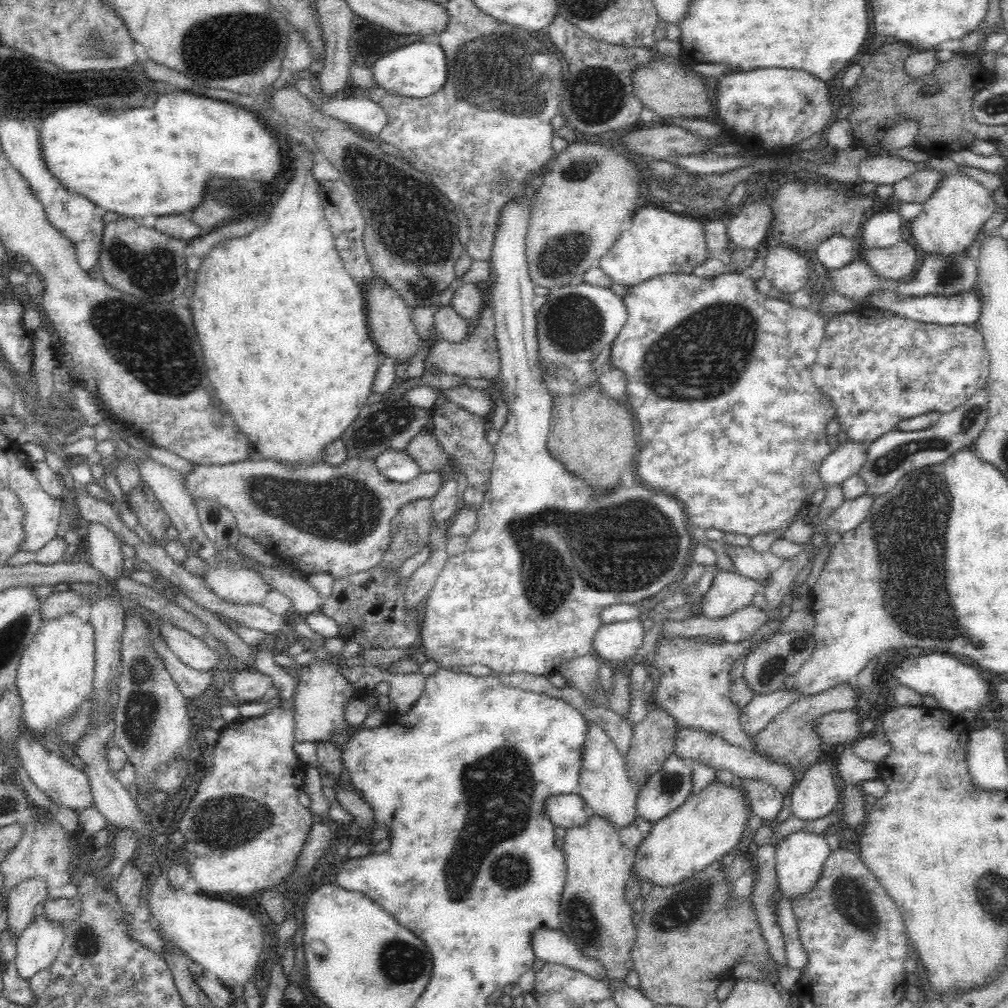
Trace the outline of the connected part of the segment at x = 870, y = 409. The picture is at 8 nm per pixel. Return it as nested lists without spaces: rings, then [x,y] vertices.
[[[857,305],[856,308],[848,312],[834,315],[826,321],[824,326],[824,337],[820,349],[818,350],[818,360],[814,364],[812,370],[812,380],[814,384],[832,398],[832,404],[836,406],[836,414],[840,430],[847,434],[848,440],[855,443],[872,442],[879,436],[884,436],[887,432],[897,428],[897,424],[901,420],[914,418],[927,412],[950,412],[957,406],[964,404],[975,392],[978,392],[987,384],[989,377],[989,367],[987,365],[987,353],[985,351],[985,341],[983,335],[979,332],[975,325],[970,324],[952,324],[942,326],[941,324],[916,322],[914,320],[894,315],[894,313],[878,311],[878,309],[870,309],[870,307]]]

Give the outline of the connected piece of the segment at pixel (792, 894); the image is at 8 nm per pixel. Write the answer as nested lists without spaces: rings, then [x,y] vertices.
[[[805,831],[794,832],[778,840],[774,844],[774,848],[777,884],[783,892],[783,896],[790,899],[791,902],[795,897],[802,896],[810,892],[810,888],[814,888],[818,876],[822,874],[822,864],[826,862],[831,850],[824,834],[818,835],[814,832]]]

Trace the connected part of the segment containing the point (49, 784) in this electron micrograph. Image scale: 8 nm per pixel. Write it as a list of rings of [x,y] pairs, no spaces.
[[[22,732],[18,737],[18,757],[30,780],[57,806],[63,806],[80,815],[90,807],[94,807],[90,783],[84,771],[63,761],[54,752],[48,752],[30,732]]]

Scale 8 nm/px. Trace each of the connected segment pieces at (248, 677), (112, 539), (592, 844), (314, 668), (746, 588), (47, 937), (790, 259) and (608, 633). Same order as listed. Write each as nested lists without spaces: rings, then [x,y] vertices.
[[[236,670],[230,682],[239,703],[265,700],[267,691],[273,687],[270,677],[254,670]]]
[[[90,522],[87,526],[88,562],[100,572],[105,580],[122,577],[122,539],[102,523]]]
[[[589,811],[586,824],[566,829],[563,841],[562,852],[566,863],[566,880],[564,880],[562,894],[560,894],[562,922],[560,929],[572,939],[582,955],[586,954],[600,961],[604,969],[608,971],[610,978],[624,980],[626,974],[633,970],[630,948],[634,944],[636,931],[632,923],[632,914],[634,914],[632,905],[628,905],[624,899],[630,867],[626,866],[619,833],[610,821],[598,816],[598,812]]]
[[[332,663],[304,665],[298,674],[298,685],[292,702],[296,744],[328,741],[330,732],[334,732],[334,730],[339,730],[347,736],[353,727],[344,721],[344,706],[353,696],[357,695],[358,699],[364,698],[364,696],[360,696],[361,692],[357,692],[342,675],[340,669]]]
[[[718,569],[705,592],[701,612],[708,618],[722,618],[746,608],[756,593],[764,591],[768,582],[760,582],[736,571]]]
[[[41,915],[19,934],[16,942],[16,969],[20,978],[28,981],[57,960],[66,938],[66,929],[60,923],[46,921]]]
[[[774,246],[768,250],[765,262],[763,278],[780,293],[789,296],[797,290],[806,289],[810,262],[803,253],[786,246]]]
[[[642,618],[601,625],[594,636],[593,652],[604,661],[622,662],[642,652]]]

